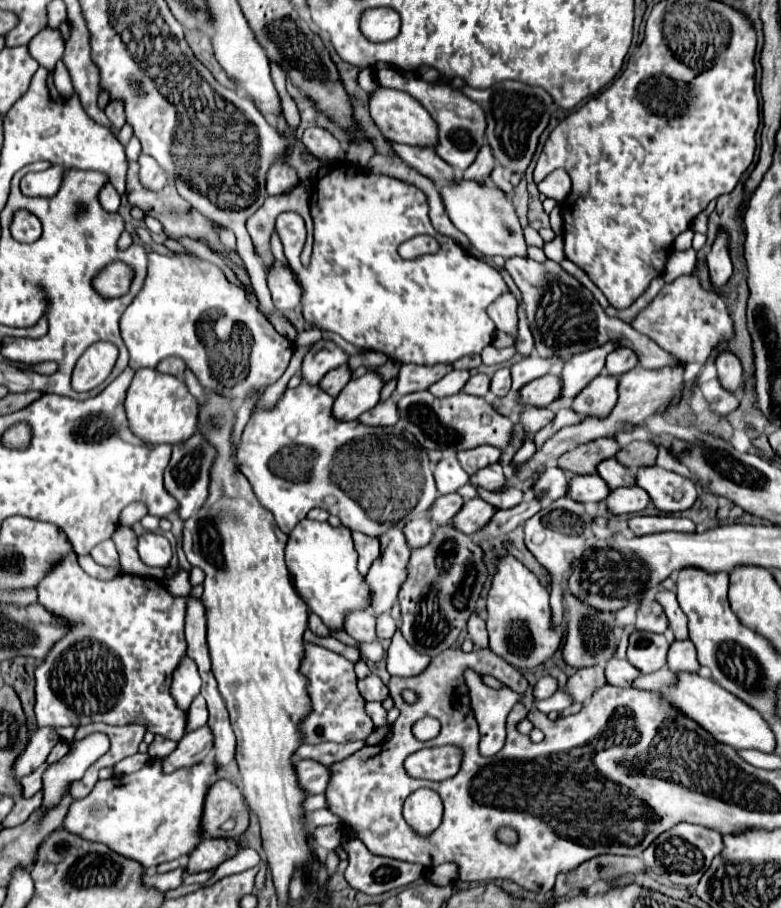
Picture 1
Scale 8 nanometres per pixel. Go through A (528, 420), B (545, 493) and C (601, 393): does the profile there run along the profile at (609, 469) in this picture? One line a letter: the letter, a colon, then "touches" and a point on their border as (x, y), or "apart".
A: apart
B: apart
C: apart

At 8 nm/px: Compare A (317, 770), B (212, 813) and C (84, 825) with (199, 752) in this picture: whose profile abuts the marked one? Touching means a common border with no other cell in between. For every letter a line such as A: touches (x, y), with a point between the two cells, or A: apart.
A: apart
B: apart
C: touches (180, 768)

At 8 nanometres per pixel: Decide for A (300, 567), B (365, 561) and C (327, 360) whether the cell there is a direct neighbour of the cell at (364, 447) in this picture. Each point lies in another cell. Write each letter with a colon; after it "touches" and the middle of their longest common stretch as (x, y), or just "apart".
A: touches (297, 525)
B: touches (365, 533)
C: touches (309, 383)

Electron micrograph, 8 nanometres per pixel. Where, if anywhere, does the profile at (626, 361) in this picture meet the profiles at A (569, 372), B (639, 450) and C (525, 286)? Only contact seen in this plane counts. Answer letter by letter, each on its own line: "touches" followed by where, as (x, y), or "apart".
A: touches (605, 358)
B: apart
C: touches (630, 351)

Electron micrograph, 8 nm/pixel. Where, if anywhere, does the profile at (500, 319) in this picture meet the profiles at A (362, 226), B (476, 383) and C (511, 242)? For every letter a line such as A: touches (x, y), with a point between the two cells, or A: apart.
A: touches (489, 305)
B: apart
C: apart

